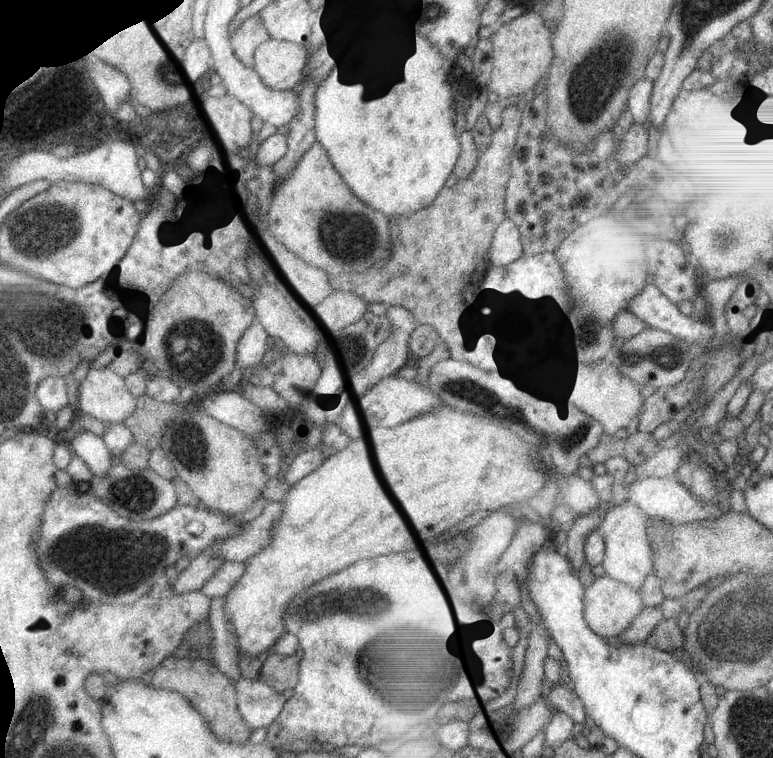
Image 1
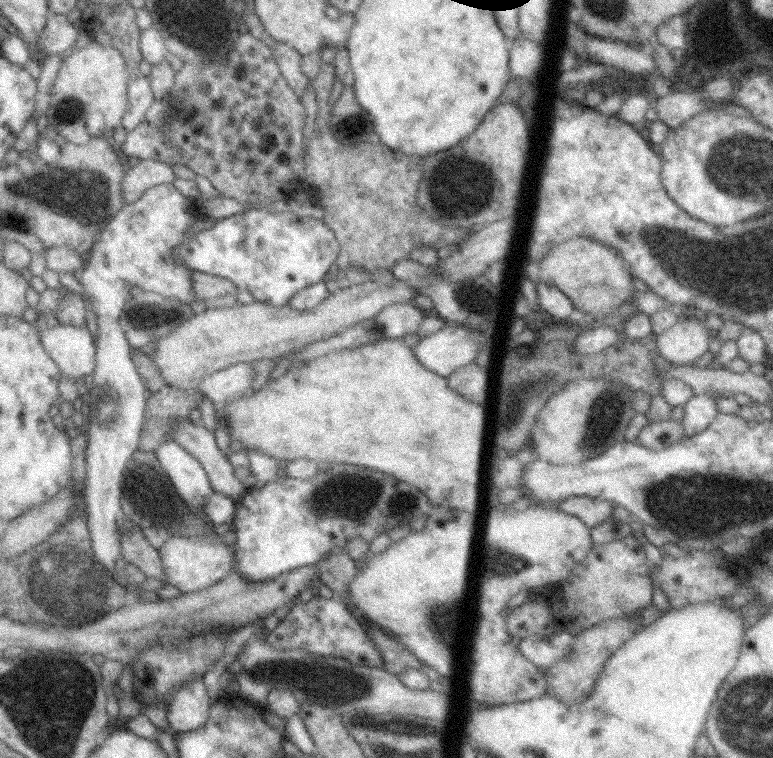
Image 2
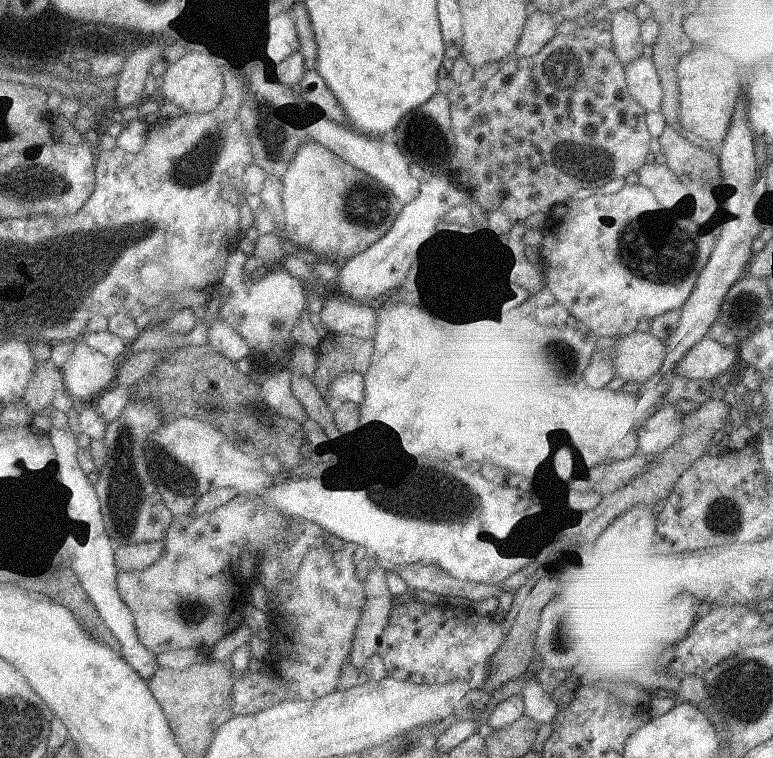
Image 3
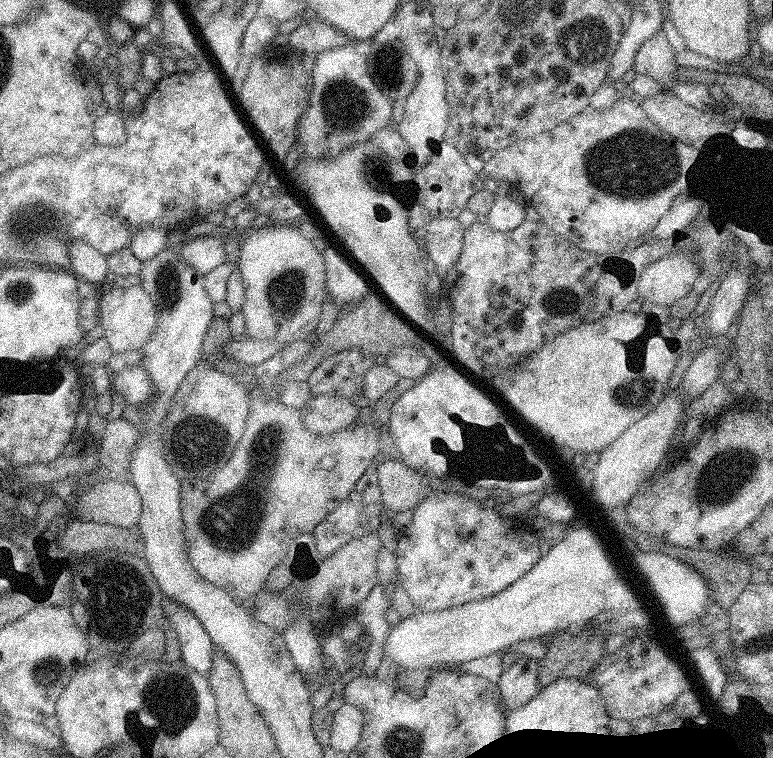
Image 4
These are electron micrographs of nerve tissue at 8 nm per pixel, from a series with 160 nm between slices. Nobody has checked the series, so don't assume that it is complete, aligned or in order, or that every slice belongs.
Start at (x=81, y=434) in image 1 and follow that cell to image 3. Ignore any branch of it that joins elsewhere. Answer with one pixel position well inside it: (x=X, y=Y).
(x=92, y=555)

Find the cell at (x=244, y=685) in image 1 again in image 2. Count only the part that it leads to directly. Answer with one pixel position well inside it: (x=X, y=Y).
(x=543, y=652)

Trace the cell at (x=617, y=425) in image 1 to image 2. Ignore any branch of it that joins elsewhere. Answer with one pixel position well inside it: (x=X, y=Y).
(x=209, y=341)

